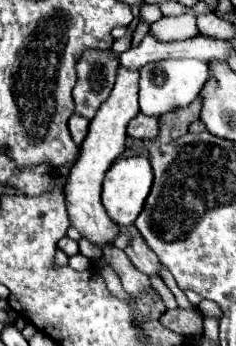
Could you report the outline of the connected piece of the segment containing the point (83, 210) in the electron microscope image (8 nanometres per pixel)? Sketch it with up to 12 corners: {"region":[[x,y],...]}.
{"region":[[119,66],[65,184],[71,226],[105,248],[119,236],[101,204],[105,172],[139,114],[139,70]]}

